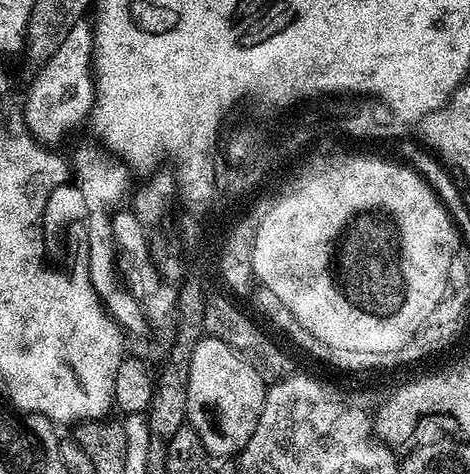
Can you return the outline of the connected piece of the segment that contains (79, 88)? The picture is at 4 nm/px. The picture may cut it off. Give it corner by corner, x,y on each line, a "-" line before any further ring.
82,19
77,25
71,27
63,44
59,46
53,57
40,65
41,73
33,80
25,100
23,96
23,111
25,124
29,131
42,142
53,142
65,131
81,123
92,113
97,98
97,84
93,50
94,29
89,28
88,19

